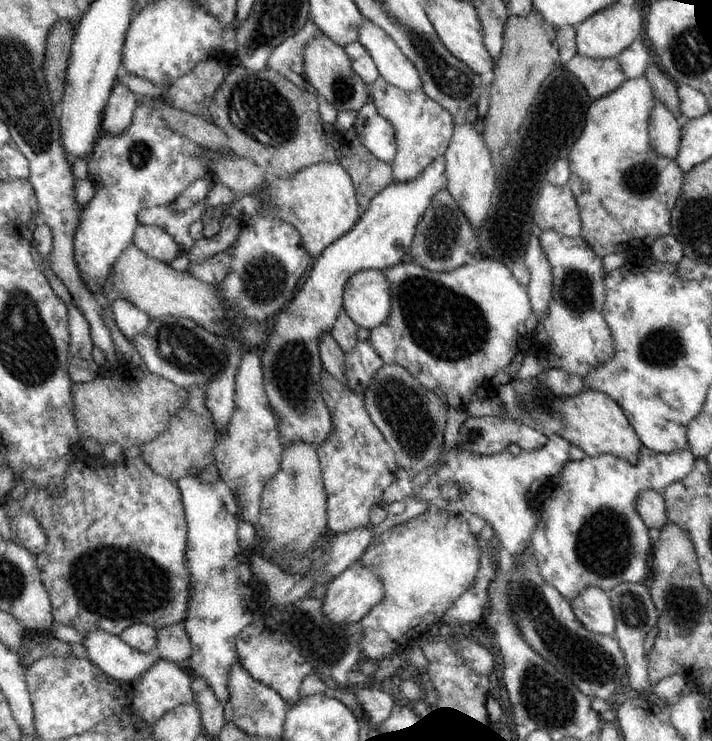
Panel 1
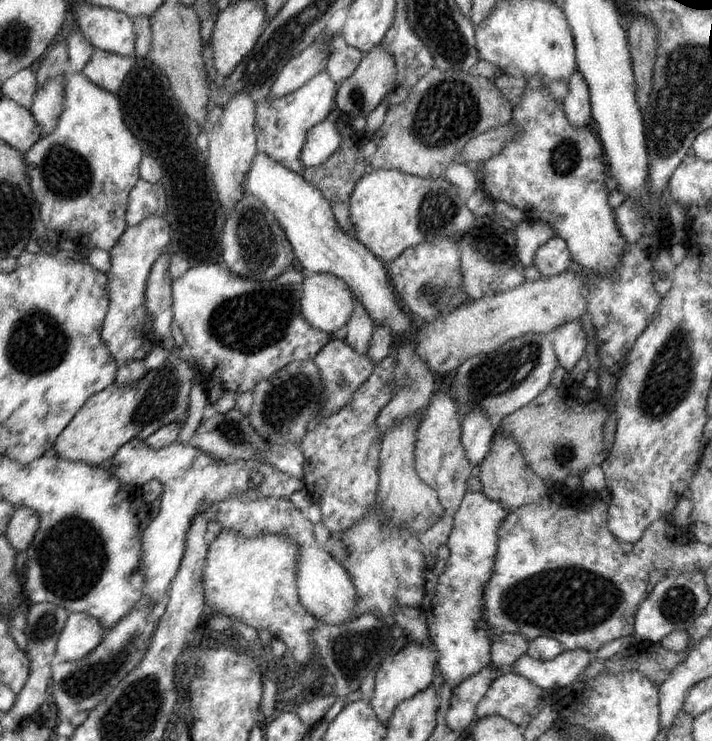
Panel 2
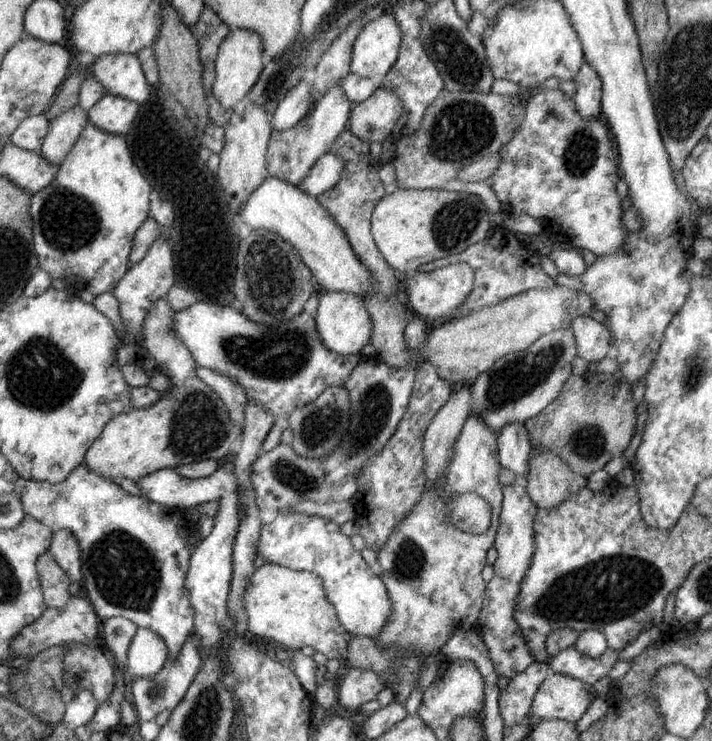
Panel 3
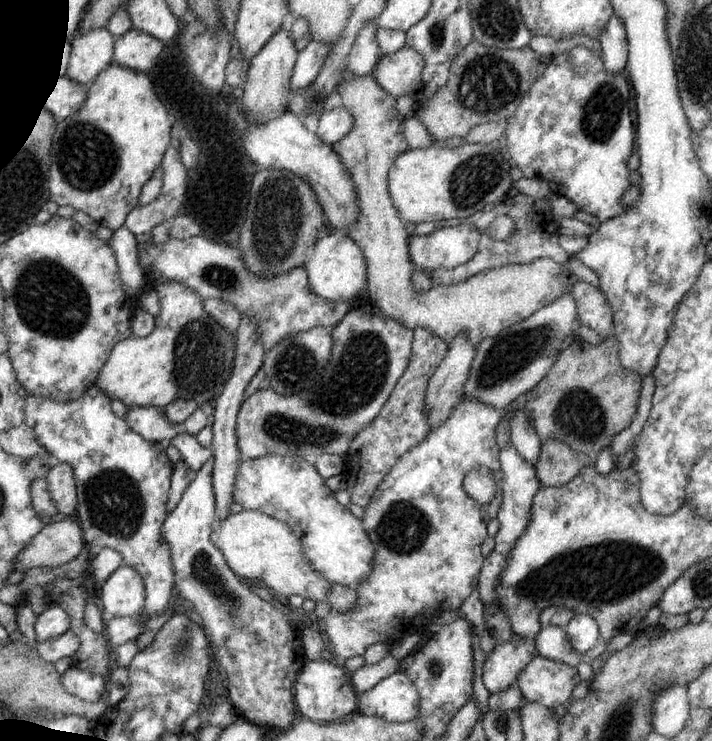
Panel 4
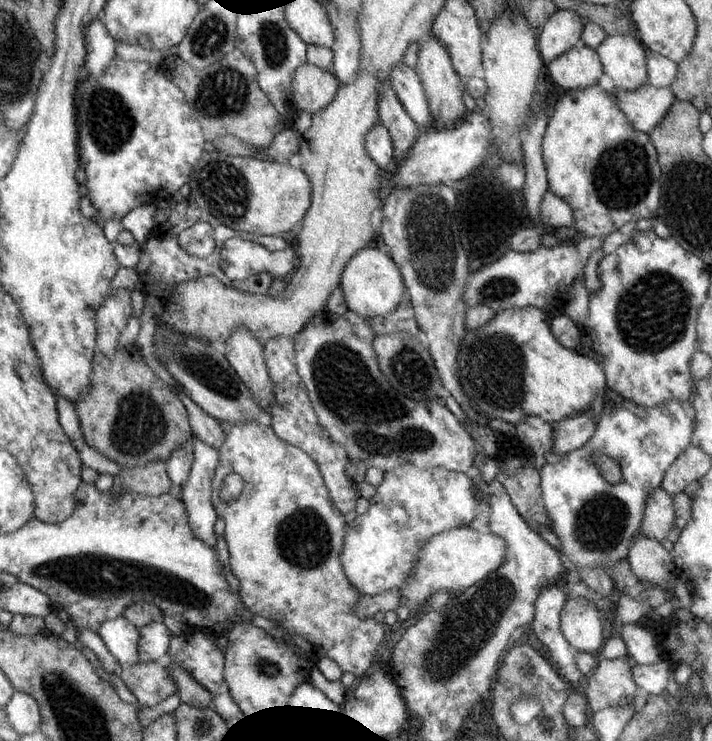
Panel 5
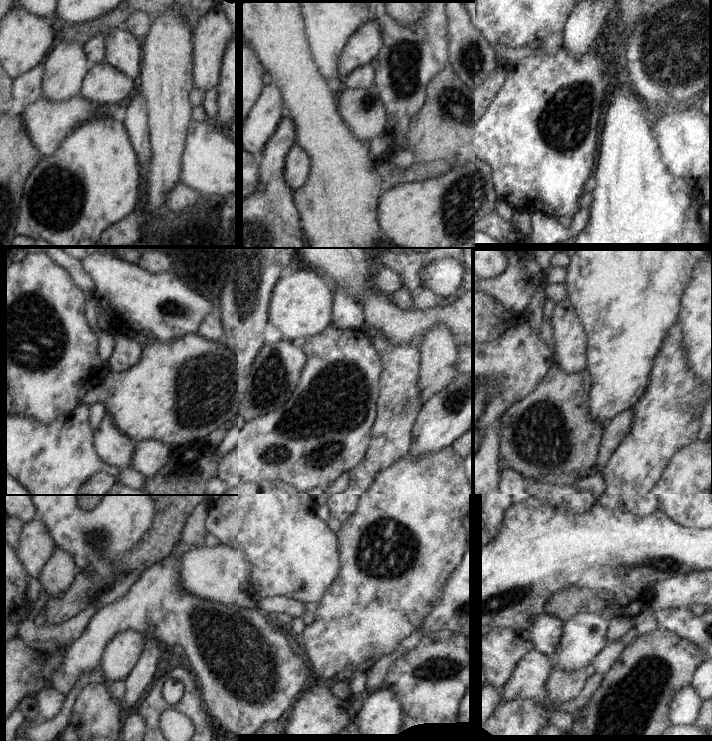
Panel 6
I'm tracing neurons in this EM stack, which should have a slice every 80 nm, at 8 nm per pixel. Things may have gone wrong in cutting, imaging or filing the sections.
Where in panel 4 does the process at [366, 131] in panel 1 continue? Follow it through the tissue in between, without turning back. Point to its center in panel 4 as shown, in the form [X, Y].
[334, 125]

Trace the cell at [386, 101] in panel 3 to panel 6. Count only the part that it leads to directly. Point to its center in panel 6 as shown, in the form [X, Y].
[362, 110]

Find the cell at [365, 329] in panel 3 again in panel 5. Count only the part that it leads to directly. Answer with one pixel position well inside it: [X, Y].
[371, 285]

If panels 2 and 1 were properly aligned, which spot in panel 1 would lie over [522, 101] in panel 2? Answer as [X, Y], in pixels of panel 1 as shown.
[180, 92]

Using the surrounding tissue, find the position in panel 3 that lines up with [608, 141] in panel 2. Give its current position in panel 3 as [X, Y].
[622, 138]

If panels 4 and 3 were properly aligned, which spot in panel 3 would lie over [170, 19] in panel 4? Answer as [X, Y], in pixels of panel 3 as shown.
[143, 83]

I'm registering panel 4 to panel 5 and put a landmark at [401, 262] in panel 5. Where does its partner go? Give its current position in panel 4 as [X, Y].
[300, 247]

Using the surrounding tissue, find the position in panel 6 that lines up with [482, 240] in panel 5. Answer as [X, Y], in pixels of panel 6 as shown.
[204, 261]

